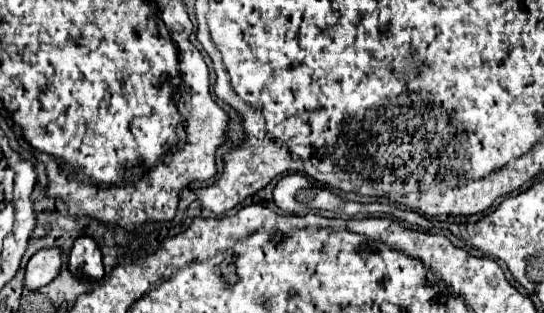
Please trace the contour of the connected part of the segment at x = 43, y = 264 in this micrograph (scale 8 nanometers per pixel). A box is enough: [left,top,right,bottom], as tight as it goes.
[23,249,61,291]

